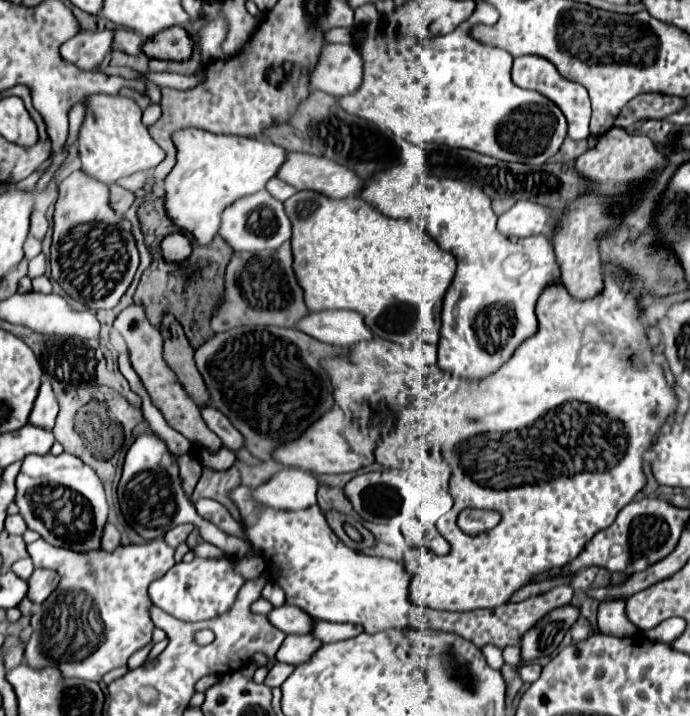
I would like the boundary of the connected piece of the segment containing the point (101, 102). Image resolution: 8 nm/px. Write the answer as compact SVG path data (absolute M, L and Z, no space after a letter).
M89 96L87 100L87 114L79 132L79 158L81 170L103 182L115 184L119 178L131 176L141 170L155 168L163 158L163 148L151 140L147 126L141 122L141 108L125 96Z

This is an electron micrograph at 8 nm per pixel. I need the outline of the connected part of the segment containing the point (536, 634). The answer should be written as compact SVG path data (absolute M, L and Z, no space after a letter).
M561 606L551 610L545 618L541 618L521 640L521 656L525 662L531 662L539 656L551 656L555 648L561 644L565 632L577 622L581 616L575 606Z

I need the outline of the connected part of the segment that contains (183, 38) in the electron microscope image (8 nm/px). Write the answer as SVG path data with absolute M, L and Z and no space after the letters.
M167 28L159 32L155 38L147 40L143 52L149 58L183 62L193 56L193 38L185 28Z

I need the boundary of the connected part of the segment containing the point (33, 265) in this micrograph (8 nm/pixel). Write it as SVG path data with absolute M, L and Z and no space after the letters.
M43 254L35 256L35 258L29 262L29 278L43 276L47 270L49 270L49 266L47 266L47 258L45 258Z

